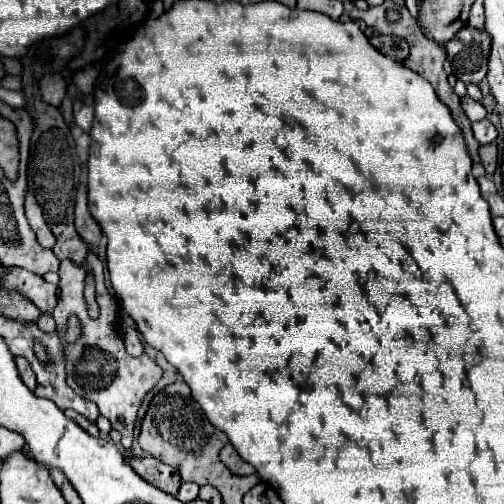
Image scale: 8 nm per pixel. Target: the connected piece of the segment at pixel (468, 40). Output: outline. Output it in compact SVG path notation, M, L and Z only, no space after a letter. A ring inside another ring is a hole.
M465 26L457 38L445 44L447 58L451 62L453 74L465 84L479 84L487 74L491 38L485 30L473 30Z

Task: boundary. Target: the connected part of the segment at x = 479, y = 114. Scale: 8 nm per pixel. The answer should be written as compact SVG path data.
M463 96L463 98L461 98L461 104L463 104L463 110L465 110L465 114L467 114L467 118L469 118L471 122L483 120L483 118L487 116L485 108L483 108L479 102L475 102L473 98L469 98L469 96Z

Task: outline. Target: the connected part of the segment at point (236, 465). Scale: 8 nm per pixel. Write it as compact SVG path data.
M231 444L223 446L223 450L219 452L219 458L221 462L233 472L233 474L239 474L239 476L247 476L247 474L255 474L255 468L251 464L247 464L245 460L241 460L241 456L233 450Z

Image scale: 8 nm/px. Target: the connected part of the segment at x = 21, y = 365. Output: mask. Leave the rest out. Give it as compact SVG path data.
M17 358L17 368L19 368L19 374L21 374L23 382L27 382L27 388L33 390L35 388L35 374L33 374L29 362L25 358Z

